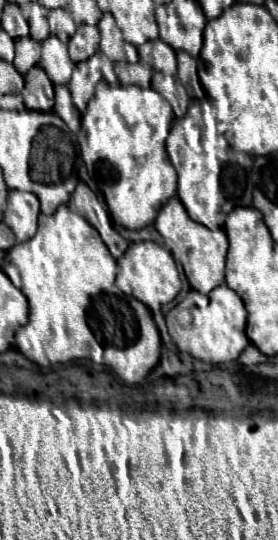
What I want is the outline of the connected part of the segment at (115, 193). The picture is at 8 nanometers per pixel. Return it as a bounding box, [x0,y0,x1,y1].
[81,82,177,230]

